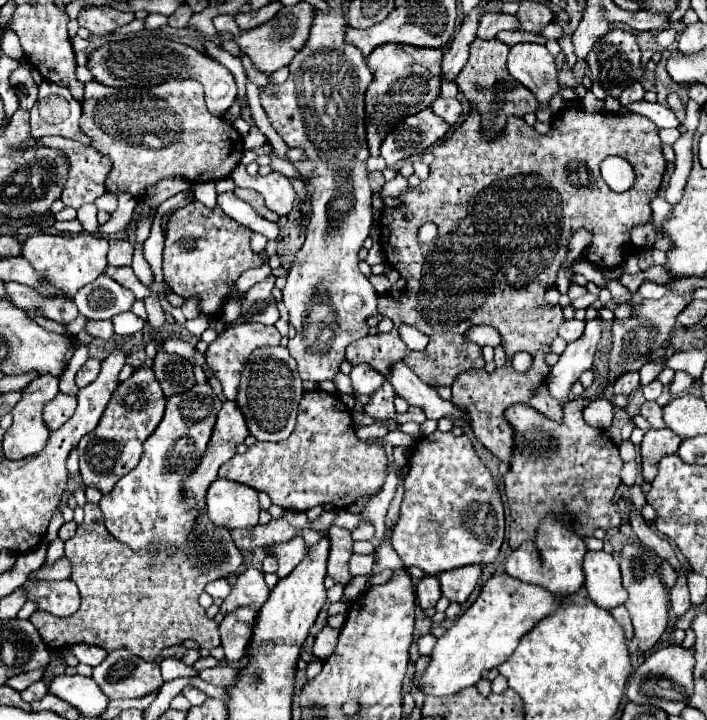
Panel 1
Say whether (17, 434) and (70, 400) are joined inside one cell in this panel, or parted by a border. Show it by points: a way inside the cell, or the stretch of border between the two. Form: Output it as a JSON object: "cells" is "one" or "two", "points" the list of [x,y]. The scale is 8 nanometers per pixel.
{"cells":"two","points":[[51,432],[45,424],[43,410],[46,403],[54,399],[59,392]]}

